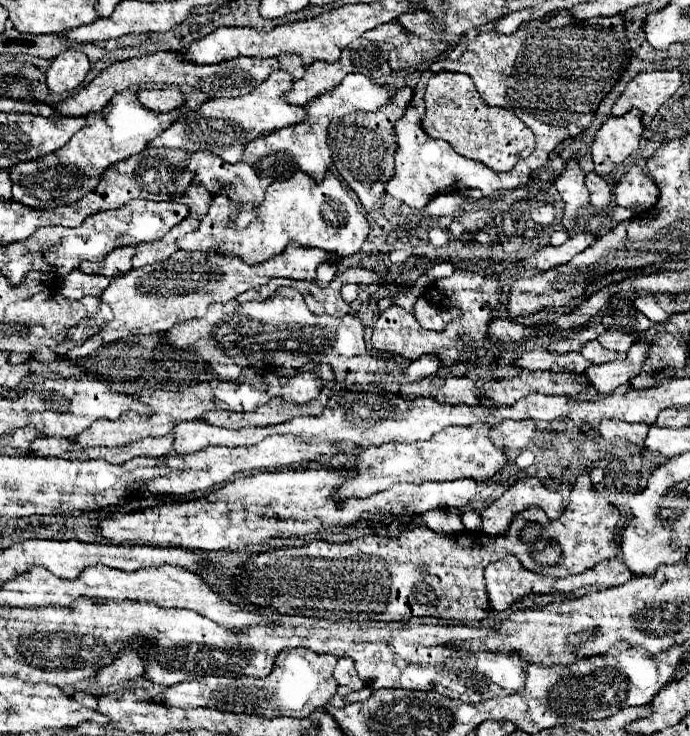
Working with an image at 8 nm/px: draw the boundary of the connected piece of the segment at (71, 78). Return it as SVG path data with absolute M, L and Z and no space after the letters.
M65 51L57 59L53 59L47 71L47 87L51 95L69 93L83 83L91 69L91 63L85 53Z

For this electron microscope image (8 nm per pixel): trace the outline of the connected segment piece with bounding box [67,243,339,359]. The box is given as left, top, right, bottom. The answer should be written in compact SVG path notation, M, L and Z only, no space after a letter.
M289 243L279 255L249 265L243 259L235 255L217 255L217 253L201 253L201 251L177 251L167 261L159 261L147 267L131 269L123 277L113 277L109 291L101 295L103 303L109 303L115 319L101 331L95 333L91 339L87 339L83 345L73 347L67 359L85 357L103 343L115 343L119 339L125 339L129 335L159 335L167 333L173 325L189 319L201 319L211 303L225 303L235 299L239 293L267 285L275 277L287 277L287 279L299 279L299 281L315 281L317 267L321 263L339 263L339 257L317 249L311 245L299 245Z

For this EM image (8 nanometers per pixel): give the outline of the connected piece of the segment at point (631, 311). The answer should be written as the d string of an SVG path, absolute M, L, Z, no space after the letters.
M609 299L601 313L601 323L607 331L601 335L599 343L611 351L629 351L629 347L639 339L643 331L651 327L649 319L641 315L629 299Z

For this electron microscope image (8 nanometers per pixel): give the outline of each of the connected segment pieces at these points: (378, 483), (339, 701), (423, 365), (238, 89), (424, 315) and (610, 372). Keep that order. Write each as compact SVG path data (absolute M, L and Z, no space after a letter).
M477 423L477 427L447 427L423 443L385 443L369 447L357 457L357 475L345 479L345 487L341 487L337 499L347 499L349 495L373 495L395 483L421 485L425 481L455 481L463 477L487 481L509 463L507 451L495 447L489 439L489 431L491 425Z
M339 687L337 693L335 693L335 697L331 699L331 705L343 707L343 705L347 705L347 703L363 701L363 699L367 699L371 693L373 693L373 691L371 691L369 687L365 687L365 689L361 689L361 691L347 691L347 687Z
M425 355L421 359L411 361L409 365L403 367L403 375L407 377L407 381L419 381L425 377L433 377L441 367L437 365L437 357L435 355Z
M153 53L153 55L139 57L139 59L129 59L129 61L119 61L119 63L109 65L103 73L99 73L77 95L59 103L57 111L67 115L67 117L85 117L87 113L101 111L115 93L121 93L123 89L139 87L145 83L167 83L167 85L189 83L191 87L201 89L209 99L213 99L213 97L241 97L241 95L251 93L259 83L263 83L277 69L291 73L295 79L301 79L305 65L303 65L299 55L279 55L273 59L241 57L241 59L229 59L225 63L215 63L215 65L199 65L199 63L191 63L185 55Z
M421 299L415 303L415 319L425 329L445 329L453 319L461 317L461 311L457 309L435 309L429 305L427 299Z
M637 341L631 347L631 359L609 361L609 363L603 363L603 365L591 365L585 375L587 375L589 383L599 393L611 393L619 385L625 385L635 375L639 375L641 365L647 357L649 357L649 341Z

